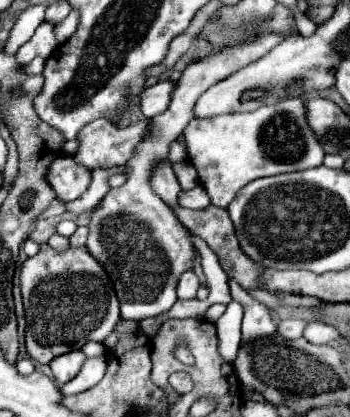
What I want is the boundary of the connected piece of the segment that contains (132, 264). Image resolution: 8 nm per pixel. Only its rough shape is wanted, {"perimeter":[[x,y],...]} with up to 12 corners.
{"perimeter":[[282,36],[190,64],[92,212],[86,248],[124,320],[168,312],[190,232],[150,188],[214,82]]}

